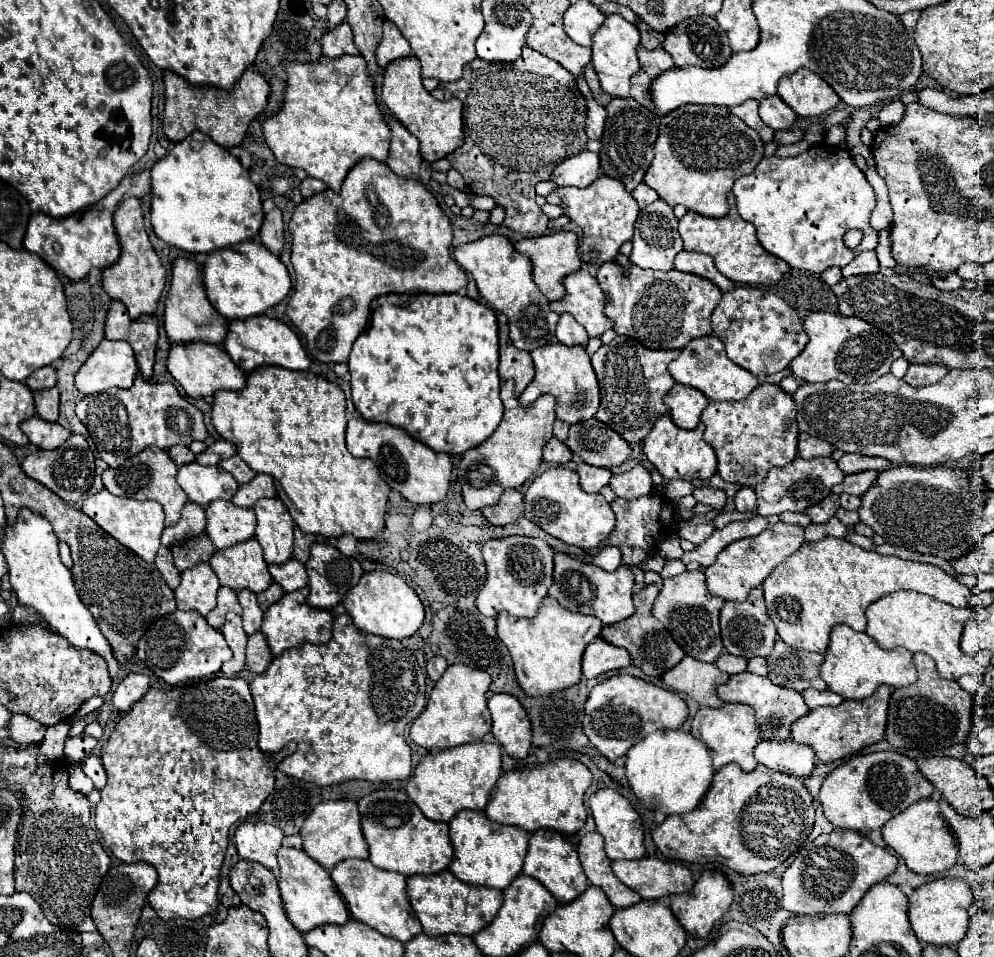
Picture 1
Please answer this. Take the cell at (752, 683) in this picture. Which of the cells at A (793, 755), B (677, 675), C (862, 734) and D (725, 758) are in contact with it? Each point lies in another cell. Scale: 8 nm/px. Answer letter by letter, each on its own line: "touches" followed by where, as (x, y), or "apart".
A: touches (776, 739)
B: touches (717, 688)
C: touches (795, 721)
D: touches (754, 714)

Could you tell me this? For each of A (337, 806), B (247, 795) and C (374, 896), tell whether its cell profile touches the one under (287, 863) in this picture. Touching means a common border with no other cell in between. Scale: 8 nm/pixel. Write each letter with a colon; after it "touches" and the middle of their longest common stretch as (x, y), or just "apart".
A: touches (315, 859)
B: apart
C: touches (340, 894)

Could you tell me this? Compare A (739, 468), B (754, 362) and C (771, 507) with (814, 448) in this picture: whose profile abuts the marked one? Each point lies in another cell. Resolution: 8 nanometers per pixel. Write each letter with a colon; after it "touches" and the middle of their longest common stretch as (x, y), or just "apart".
A: touches (797, 444)
B: apart
C: touches (812, 457)

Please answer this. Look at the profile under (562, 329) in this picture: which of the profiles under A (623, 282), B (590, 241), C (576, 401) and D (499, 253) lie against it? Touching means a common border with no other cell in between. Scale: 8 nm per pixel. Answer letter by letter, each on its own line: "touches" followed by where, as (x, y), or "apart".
A: apart
B: apart
C: touches (570, 345)
D: touches (556, 325)

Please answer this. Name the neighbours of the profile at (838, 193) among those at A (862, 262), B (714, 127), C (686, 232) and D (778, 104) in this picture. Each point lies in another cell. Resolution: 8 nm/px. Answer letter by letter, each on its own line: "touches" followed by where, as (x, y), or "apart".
A: touches (857, 255)
B: touches (746, 174)
C: touches (759, 240)
D: apart

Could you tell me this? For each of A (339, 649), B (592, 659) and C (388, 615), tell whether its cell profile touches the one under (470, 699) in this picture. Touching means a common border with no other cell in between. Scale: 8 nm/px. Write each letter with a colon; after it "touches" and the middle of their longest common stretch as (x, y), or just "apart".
A: touches (421, 711)
B: apart
C: apart

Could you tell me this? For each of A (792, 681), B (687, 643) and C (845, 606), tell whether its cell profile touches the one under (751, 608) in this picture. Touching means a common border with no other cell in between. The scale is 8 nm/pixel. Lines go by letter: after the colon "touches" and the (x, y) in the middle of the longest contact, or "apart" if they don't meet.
A: touches (772, 647)
B: touches (719, 627)
C: touches (767, 612)

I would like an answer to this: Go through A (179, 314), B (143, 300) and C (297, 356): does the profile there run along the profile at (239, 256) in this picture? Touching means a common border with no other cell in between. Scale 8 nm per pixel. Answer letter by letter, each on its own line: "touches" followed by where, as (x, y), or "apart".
A: touches (209, 300)
B: apart
C: touches (247, 318)

